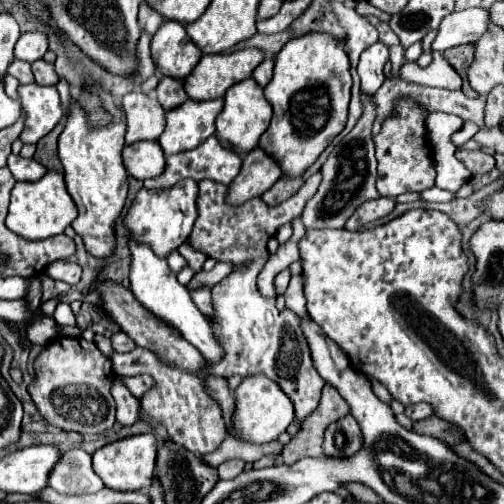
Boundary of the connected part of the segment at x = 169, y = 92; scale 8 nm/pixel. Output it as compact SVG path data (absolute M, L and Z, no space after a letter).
M172 77L160 79L160 83L156 87L156 95L158 95L158 101L164 111L176 109L178 105L182 105L188 99L188 95L184 93L184 87L182 87L182 79L172 79Z

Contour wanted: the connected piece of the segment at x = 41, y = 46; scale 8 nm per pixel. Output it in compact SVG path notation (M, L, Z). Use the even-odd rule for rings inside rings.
M32 31L32 33L22 33L16 49L14 49L14 57L20 61L36 61L42 59L44 53L48 51L48 35L42 31Z

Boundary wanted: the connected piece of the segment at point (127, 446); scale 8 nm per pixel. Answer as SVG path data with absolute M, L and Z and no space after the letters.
M132 435L118 439L100 447L94 455L94 471L108 489L114 491L140 491L152 485L154 479L154 461L156 461L156 437L150 435Z

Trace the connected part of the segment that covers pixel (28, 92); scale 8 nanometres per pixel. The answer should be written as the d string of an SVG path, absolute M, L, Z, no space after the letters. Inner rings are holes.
M22 85L20 101L26 111L26 127L20 135L22 143L38 143L64 117L56 85Z

